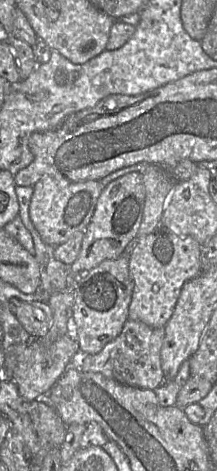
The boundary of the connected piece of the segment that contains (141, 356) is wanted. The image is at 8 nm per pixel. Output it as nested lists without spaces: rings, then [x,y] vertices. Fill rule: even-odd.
[[[128,319],[121,333],[95,355],[81,355],[74,366],[83,372],[100,373],[121,384],[140,389],[155,390],[164,383],[161,367],[161,348],[165,337],[164,328],[150,327],[142,322]]]

